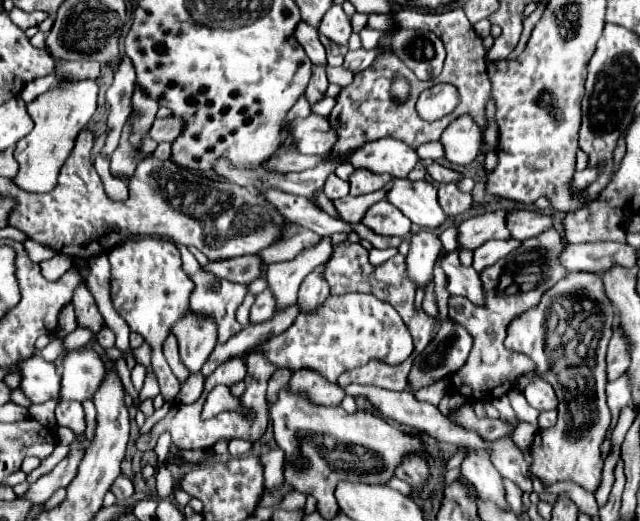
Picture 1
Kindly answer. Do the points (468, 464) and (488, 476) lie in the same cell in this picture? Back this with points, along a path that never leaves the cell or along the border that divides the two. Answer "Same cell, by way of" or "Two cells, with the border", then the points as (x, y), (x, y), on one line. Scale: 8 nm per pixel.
Same cell, by way of (475, 476)

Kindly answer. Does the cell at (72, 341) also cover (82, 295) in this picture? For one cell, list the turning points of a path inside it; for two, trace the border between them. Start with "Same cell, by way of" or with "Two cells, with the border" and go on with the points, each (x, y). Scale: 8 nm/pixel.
Two cells, with the border (77, 327), (89, 329), (93, 333), (93, 336)

